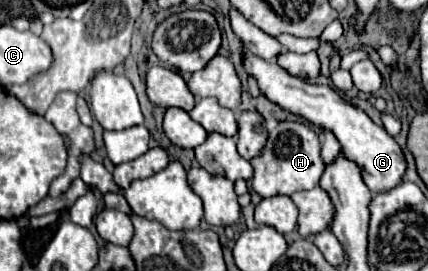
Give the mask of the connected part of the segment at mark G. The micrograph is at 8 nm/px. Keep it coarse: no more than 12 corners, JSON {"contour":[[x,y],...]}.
{"contour":[[245,57],[259,89],[333,131],[373,193],[403,181],[397,141],[327,85]]}

